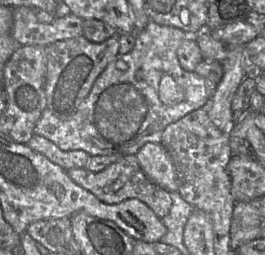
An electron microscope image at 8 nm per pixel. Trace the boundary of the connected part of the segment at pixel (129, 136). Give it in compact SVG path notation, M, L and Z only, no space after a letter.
M149 21L141 31L136 31L134 48L126 54L118 54L95 80L88 96L70 117L61 119L45 109L35 126L35 134L47 138L63 151L83 150L90 156L120 154L136 155L148 142L161 143L165 128L190 112L204 106L216 90L218 83L184 70L179 63L177 50L185 39L193 39L197 33L159 25Z

